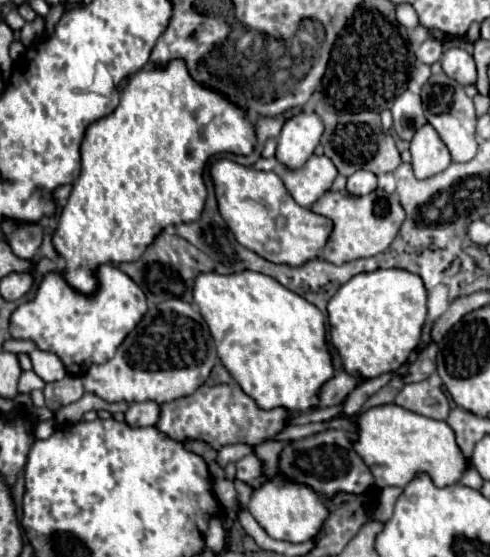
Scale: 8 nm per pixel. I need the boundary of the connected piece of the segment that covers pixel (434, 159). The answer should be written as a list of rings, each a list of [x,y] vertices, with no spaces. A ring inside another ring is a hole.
[[[423,124],[413,134],[409,150],[413,156],[413,170],[417,178],[439,174],[451,164],[451,154],[431,124]]]

